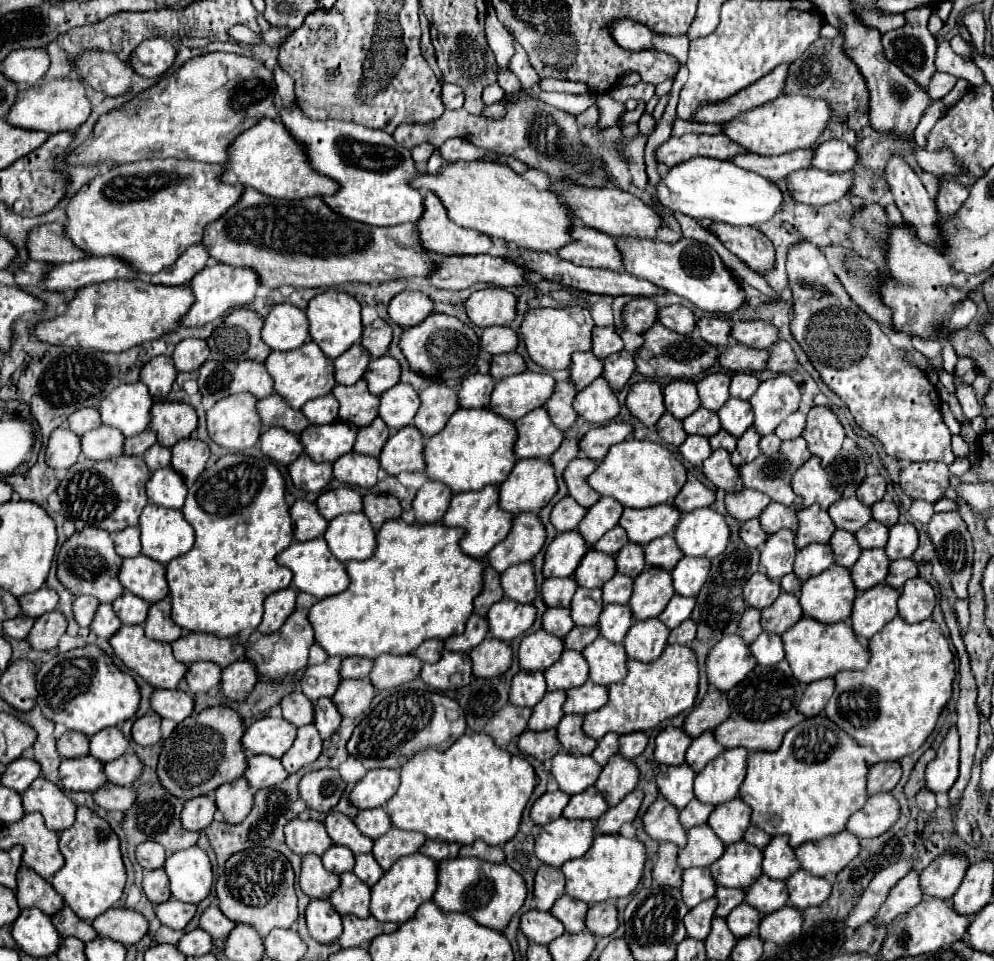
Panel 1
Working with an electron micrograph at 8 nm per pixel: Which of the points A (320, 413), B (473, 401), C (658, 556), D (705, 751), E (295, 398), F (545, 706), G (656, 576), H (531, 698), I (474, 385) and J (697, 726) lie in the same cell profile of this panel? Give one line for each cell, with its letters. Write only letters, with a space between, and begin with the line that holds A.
A
B I
C
D
E
F
G
H
J

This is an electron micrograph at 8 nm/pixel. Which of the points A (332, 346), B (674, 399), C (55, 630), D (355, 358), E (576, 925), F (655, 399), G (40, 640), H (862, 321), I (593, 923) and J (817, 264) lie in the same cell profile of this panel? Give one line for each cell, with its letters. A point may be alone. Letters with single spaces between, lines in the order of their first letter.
A
B
C G
D
E
F
H J
I

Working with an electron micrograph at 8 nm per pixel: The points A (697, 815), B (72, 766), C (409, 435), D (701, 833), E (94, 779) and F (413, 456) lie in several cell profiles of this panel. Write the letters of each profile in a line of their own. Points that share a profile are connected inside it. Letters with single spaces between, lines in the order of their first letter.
A
B E
C F
D

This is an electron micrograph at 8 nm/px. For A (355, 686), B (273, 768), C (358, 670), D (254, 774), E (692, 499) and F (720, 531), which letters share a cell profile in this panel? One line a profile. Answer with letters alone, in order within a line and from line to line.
A
B D
C
E
F

